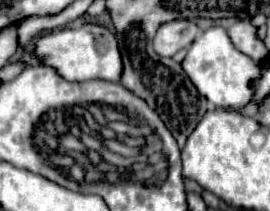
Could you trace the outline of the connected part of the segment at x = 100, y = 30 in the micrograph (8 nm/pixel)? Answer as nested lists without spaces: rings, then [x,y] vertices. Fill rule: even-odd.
[[[81,25],[79,29],[59,29],[49,35],[39,37],[35,55],[39,55],[45,65],[55,67],[67,81],[121,81],[121,53],[115,35],[101,25]]]

